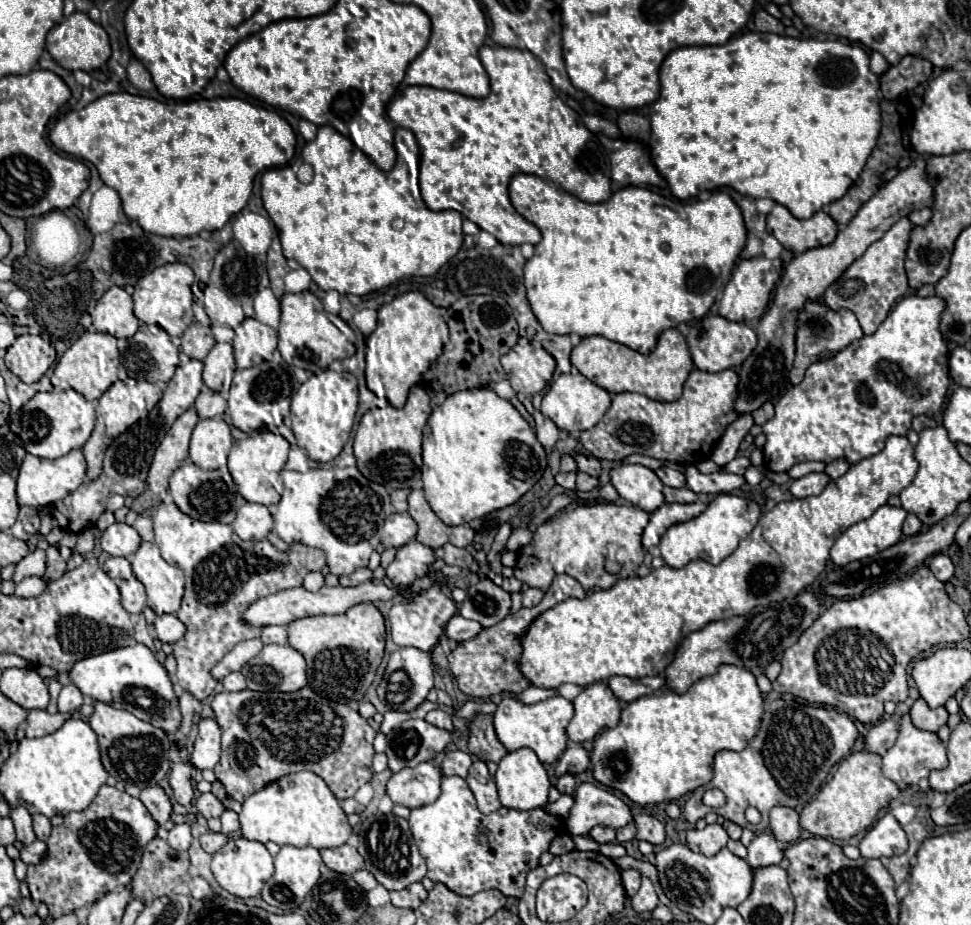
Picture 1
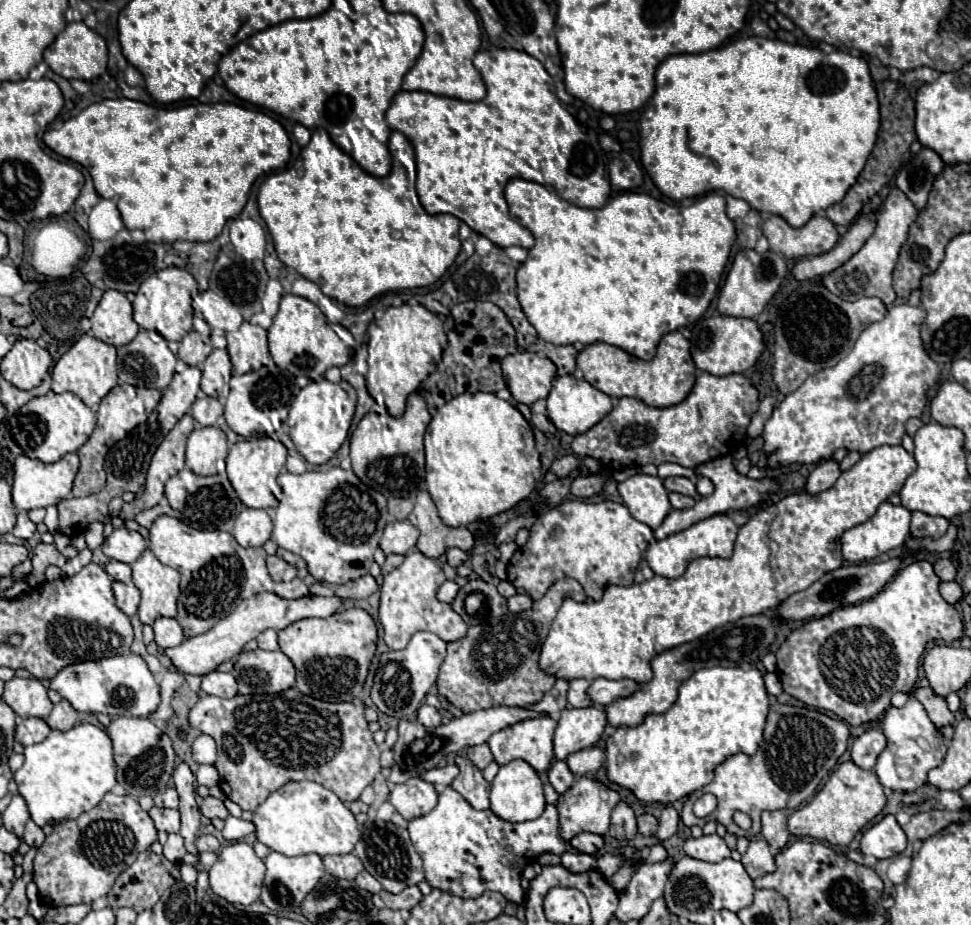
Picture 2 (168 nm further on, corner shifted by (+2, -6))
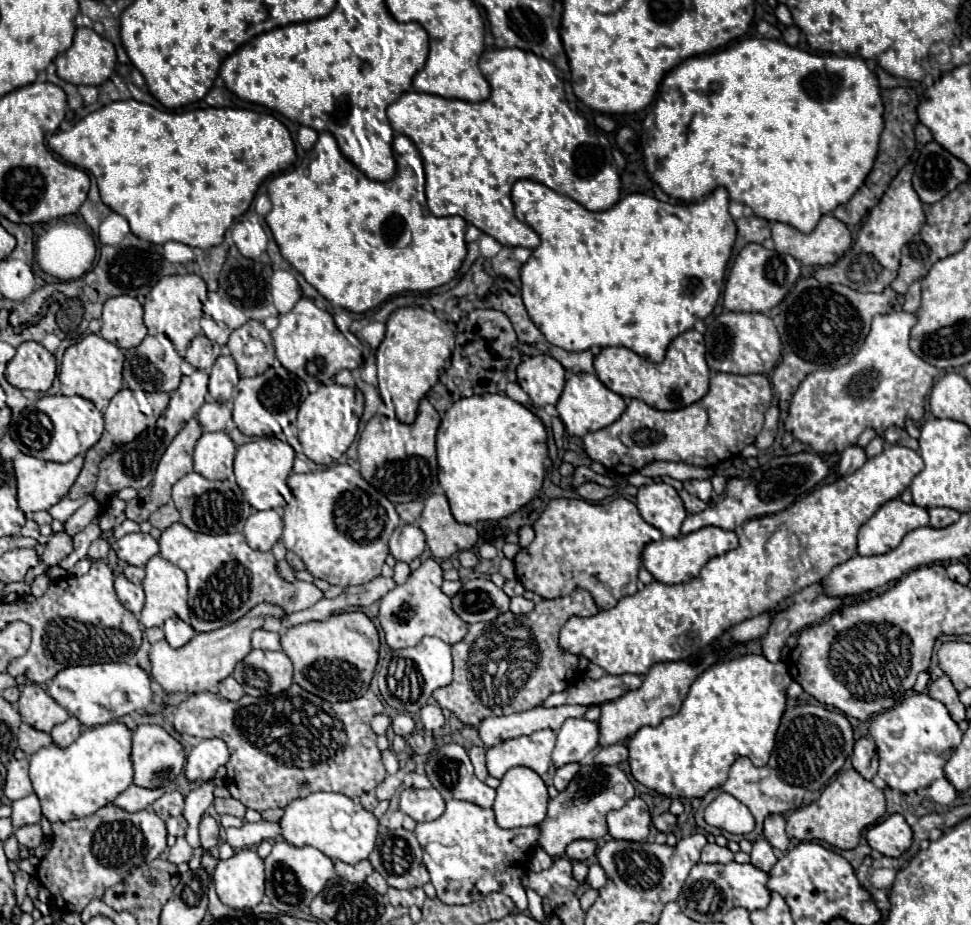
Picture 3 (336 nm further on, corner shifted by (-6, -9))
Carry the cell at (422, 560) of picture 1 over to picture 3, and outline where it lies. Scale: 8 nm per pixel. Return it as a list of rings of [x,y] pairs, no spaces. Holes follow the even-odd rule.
[[[423,560],[421,566],[411,572],[409,580],[401,586],[395,586],[379,602],[379,624],[385,632],[385,642],[391,650],[401,650],[415,646],[423,636],[437,636],[447,644],[457,644],[469,630],[467,622],[461,622],[453,614],[451,598],[441,592],[443,570],[435,560]]]

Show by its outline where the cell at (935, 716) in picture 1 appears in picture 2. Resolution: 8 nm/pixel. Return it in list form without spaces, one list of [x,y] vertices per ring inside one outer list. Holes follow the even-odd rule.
[[[925,687],[925,689],[915,689],[913,695],[915,695],[915,699],[925,707],[925,711],[927,711],[931,723],[933,723],[937,729],[941,729],[941,727],[945,727],[945,725],[951,725],[951,723],[955,721],[953,713],[947,709],[945,699],[933,695],[933,691],[931,691],[929,687]]]

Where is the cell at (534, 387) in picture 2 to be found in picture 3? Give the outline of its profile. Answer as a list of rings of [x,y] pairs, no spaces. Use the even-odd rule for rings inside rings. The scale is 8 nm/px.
[[[549,354],[525,356],[517,368],[517,382],[535,406],[557,404],[565,386],[565,368]]]

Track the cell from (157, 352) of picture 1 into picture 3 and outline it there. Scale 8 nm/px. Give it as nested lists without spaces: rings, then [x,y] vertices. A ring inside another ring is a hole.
[[[147,336],[137,348],[125,352],[123,364],[123,380],[131,390],[143,392],[173,392],[181,380],[181,362],[183,358],[175,352],[171,340],[167,336]]]

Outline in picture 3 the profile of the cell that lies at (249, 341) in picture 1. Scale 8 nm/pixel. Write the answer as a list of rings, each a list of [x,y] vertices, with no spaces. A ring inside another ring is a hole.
[[[249,320],[241,328],[233,330],[227,344],[241,376],[263,374],[276,358],[271,334],[257,320]]]

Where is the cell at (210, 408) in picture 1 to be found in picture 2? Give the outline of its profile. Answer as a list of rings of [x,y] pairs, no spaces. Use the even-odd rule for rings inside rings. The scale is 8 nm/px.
[[[201,397],[193,403],[191,415],[201,425],[215,425],[217,419],[223,415],[223,405],[213,397]]]

